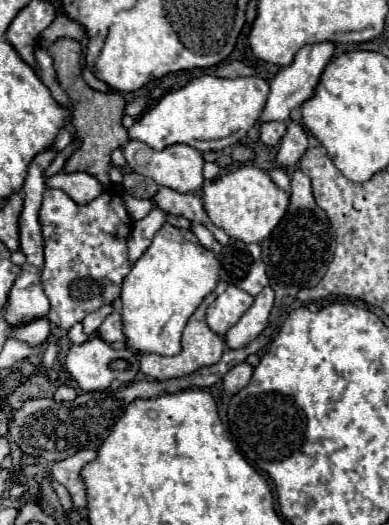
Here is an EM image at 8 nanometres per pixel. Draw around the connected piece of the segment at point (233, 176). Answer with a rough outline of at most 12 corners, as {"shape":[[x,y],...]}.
{"shape":[[256,166],[204,186],[204,210],[230,238],[262,242],[290,194]]}

